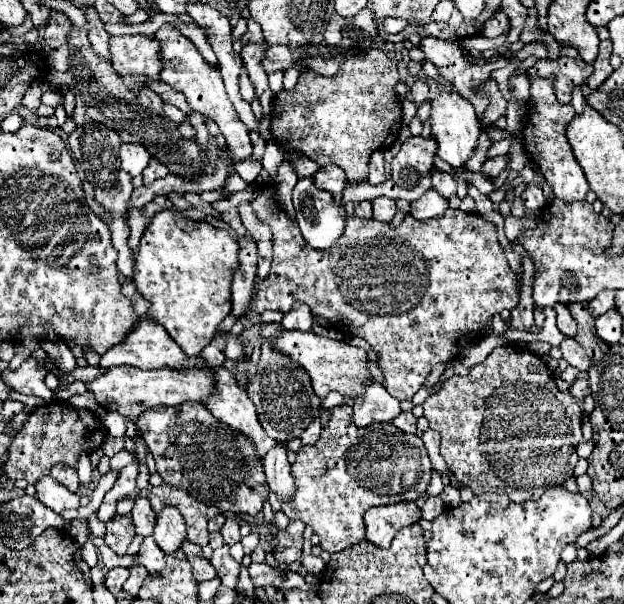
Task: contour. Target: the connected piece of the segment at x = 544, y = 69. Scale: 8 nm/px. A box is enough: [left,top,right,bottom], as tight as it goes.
[527,57,593,103]

